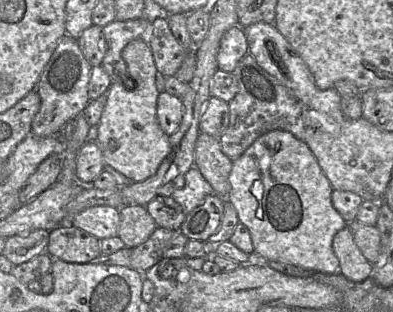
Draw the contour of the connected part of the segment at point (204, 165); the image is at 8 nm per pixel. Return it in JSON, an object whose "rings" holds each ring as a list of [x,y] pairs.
{"rings":[[[199,133],[195,146],[194,166],[200,170],[203,177],[210,183],[215,194],[223,198],[226,198],[230,191],[229,175],[232,170],[232,163],[233,161],[222,152],[219,139],[206,133]]]}

